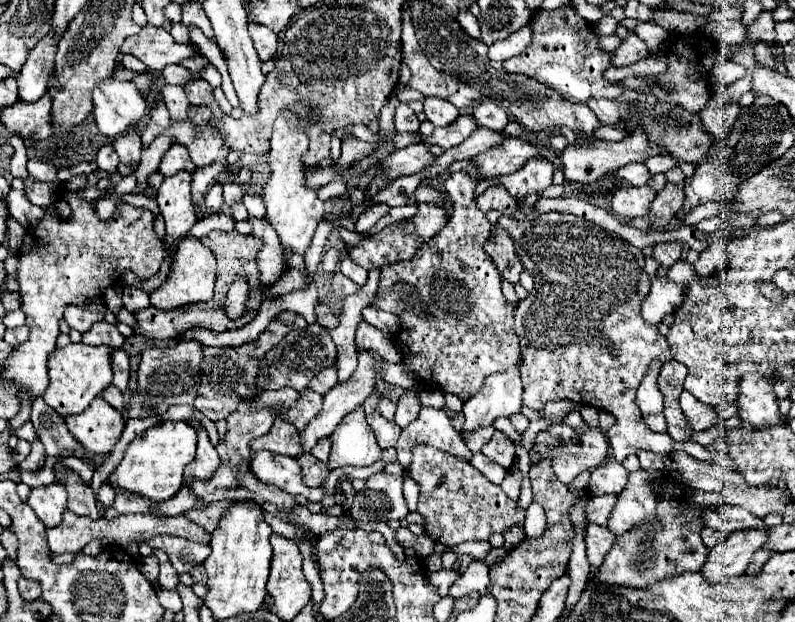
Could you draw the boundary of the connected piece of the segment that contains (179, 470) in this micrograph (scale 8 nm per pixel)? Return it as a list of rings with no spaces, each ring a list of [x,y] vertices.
[[[163,422],[141,434],[141,442],[131,442],[123,460],[111,474],[113,486],[129,488],[131,492],[149,496],[155,502],[173,498],[183,486],[183,468],[193,460],[197,450],[197,430],[187,422]]]

